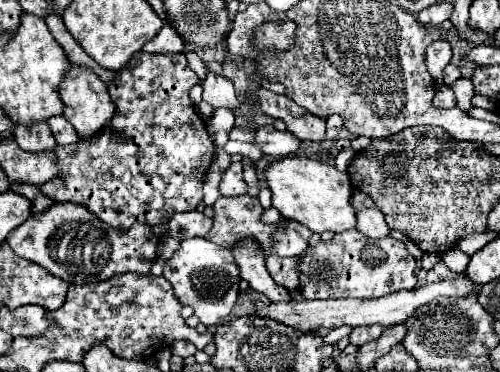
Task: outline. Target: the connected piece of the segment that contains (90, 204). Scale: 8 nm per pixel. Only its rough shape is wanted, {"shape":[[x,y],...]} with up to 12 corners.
{"shape":[[135,53],[39,191],[113,229],[195,211],[215,145],[183,53]]}

